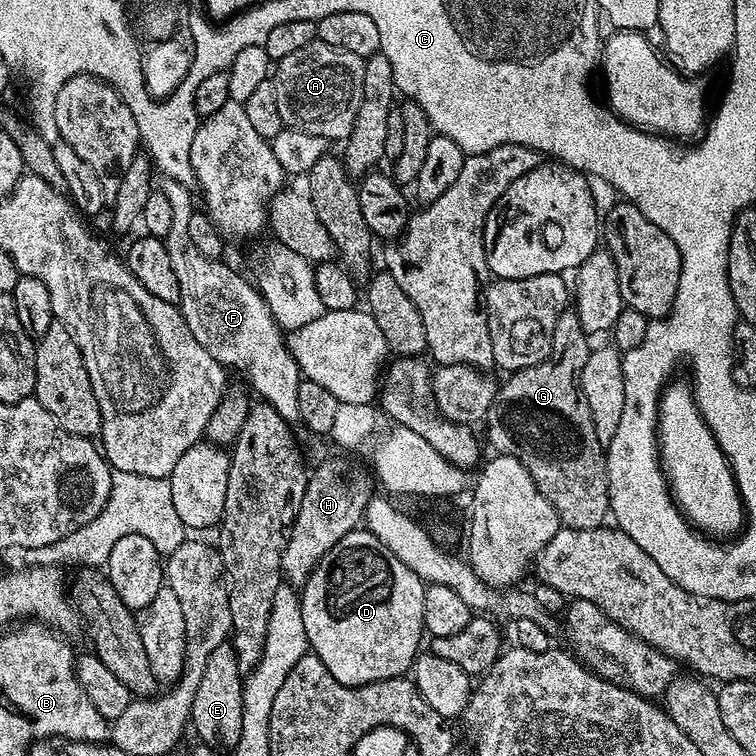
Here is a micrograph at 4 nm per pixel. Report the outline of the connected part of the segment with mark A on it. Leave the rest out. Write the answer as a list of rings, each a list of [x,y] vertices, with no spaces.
[[[318,39],[313,40],[310,46],[302,46],[302,50],[275,61],[271,81],[278,98],[278,118],[282,118],[285,128],[318,134],[329,142],[347,141],[350,130],[354,130],[354,118],[358,118],[358,106],[362,106],[364,62],[365,57],[346,54],[346,50],[334,50],[334,46],[326,46],[326,42]]]

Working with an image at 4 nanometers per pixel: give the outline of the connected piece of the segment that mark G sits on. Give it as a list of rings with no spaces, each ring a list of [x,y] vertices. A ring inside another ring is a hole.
[[[564,311],[554,322],[550,354],[534,366],[511,373],[508,381],[497,387],[486,417],[491,451],[518,458],[554,506],[561,525],[574,530],[599,528],[610,516],[606,448],[594,434],[590,406],[580,393],[582,366],[586,366],[590,351],[588,340],[589,333],[582,330],[576,311]]]

